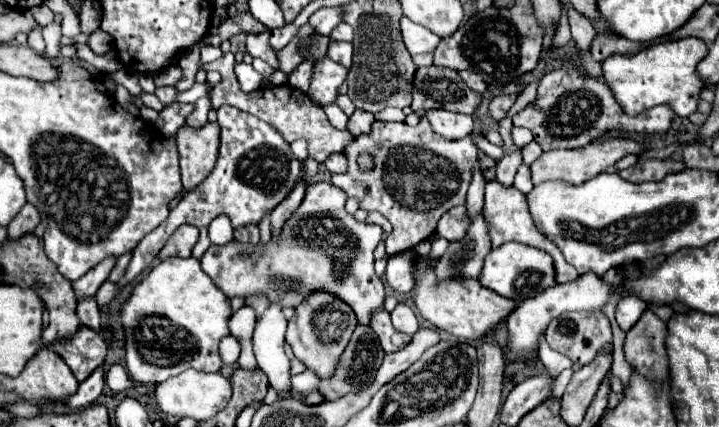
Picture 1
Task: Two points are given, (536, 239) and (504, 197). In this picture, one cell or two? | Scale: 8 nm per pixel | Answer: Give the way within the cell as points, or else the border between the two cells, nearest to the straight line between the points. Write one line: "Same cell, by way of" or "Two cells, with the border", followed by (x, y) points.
Same cell, by way of (513, 228)

